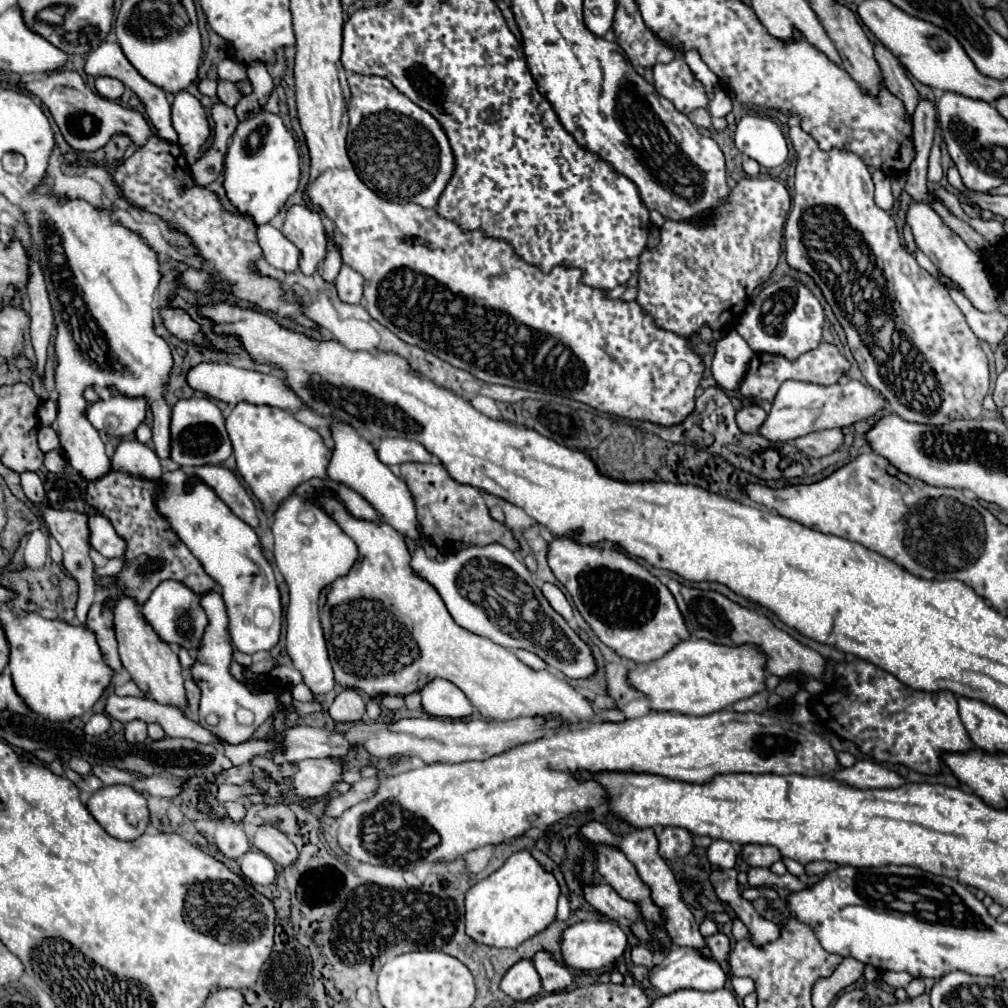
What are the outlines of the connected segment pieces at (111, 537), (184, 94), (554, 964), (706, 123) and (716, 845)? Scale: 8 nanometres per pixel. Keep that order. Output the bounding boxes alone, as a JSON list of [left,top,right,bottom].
[[88,515,124,557],[172,91,210,165],[532,951,572,993],[688,109,712,129],[708,841,736,869]]

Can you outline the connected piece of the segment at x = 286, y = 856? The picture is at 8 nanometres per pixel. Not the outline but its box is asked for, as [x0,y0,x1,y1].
[250,825,298,867]

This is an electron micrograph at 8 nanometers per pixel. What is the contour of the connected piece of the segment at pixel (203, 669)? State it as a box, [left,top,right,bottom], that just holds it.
[192,593,278,743]

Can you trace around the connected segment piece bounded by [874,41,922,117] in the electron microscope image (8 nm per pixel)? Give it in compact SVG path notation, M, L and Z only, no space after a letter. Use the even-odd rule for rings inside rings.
M876 41L874 45L874 51L876 51L876 61L880 63L882 67L882 75L884 75L884 81L886 81L886 87L892 95L896 95L902 103L904 103L904 109L906 109L906 115L912 117L914 111L916 111L916 103L920 103L920 93L916 91L916 87L912 85L912 81L908 79L906 71L902 69L900 61L884 47Z

